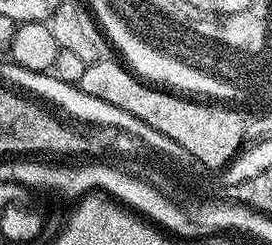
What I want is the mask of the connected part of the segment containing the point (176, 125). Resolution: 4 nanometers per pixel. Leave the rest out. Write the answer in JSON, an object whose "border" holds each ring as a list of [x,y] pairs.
{"border":[[[109,56],[98,62],[87,63],[80,72],[80,90],[90,96],[98,96],[98,100],[106,100],[106,104],[114,104],[114,108],[122,108],[122,112],[130,112],[130,116],[138,116],[138,120],[146,120],[150,128],[158,128],[158,132],[163,132],[170,136],[170,140],[182,144],[190,156],[198,156],[208,170],[219,171],[236,158],[246,142],[246,127],[241,117],[227,113],[222,104],[203,106],[203,101],[157,88],[138,78],[127,65],[119,66],[114,58]]]}

